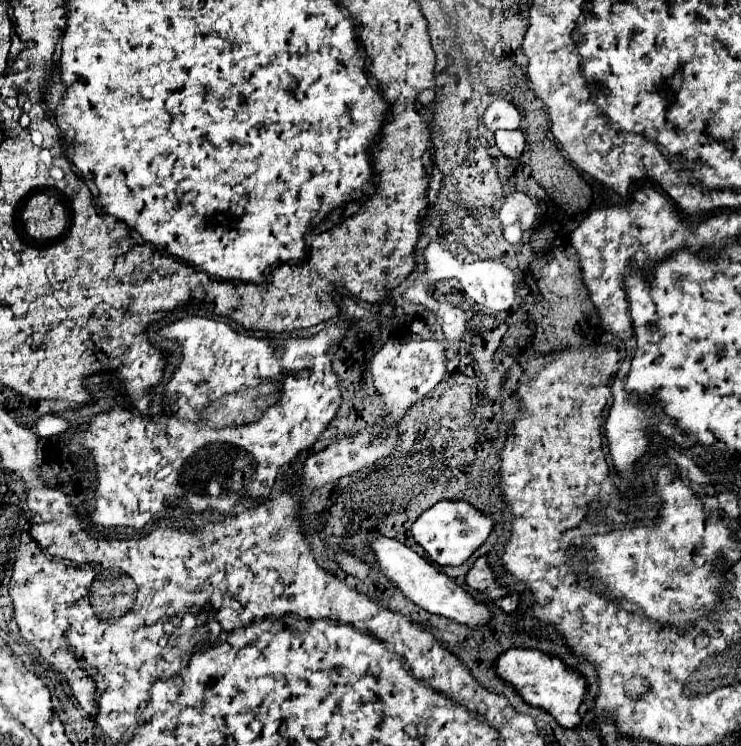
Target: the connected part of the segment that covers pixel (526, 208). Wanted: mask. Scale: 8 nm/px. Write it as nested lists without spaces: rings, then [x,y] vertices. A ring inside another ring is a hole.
[[[510,193],[502,205],[500,213],[500,221],[502,225],[512,225],[512,223],[520,223],[520,227],[526,231],[534,225],[536,219],[536,205],[532,203],[532,199],[526,193]]]

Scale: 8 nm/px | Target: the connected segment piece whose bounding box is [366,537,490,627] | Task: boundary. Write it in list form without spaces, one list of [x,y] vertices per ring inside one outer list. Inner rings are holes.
[[[374,537],[374,539],[366,541],[366,545],[372,549],[372,553],[376,557],[376,565],[380,567],[382,575],[388,581],[392,581],[404,593],[404,597],[408,597],[418,607],[426,609],[428,613],[436,613],[436,615],[454,619],[468,627],[482,627],[490,621],[490,611],[482,601],[472,599],[450,577],[446,577],[442,571],[438,571],[434,565],[430,565],[426,559],[422,559],[418,553],[414,553],[404,543],[400,543],[396,539],[388,539],[388,537]]]

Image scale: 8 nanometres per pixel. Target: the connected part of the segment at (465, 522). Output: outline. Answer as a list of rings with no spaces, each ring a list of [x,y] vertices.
[[[440,501],[412,525],[412,537],[438,565],[462,565],[490,535],[494,521],[464,501]]]

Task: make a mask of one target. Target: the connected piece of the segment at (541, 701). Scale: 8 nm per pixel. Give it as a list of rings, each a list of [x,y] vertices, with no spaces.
[[[508,649],[496,659],[494,671],[502,681],[514,687],[514,691],[524,699],[524,703],[528,703],[530,707],[544,709],[556,719],[560,727],[574,729],[580,723],[578,707],[586,693],[586,681],[584,677],[568,669],[558,657],[532,649]]]

